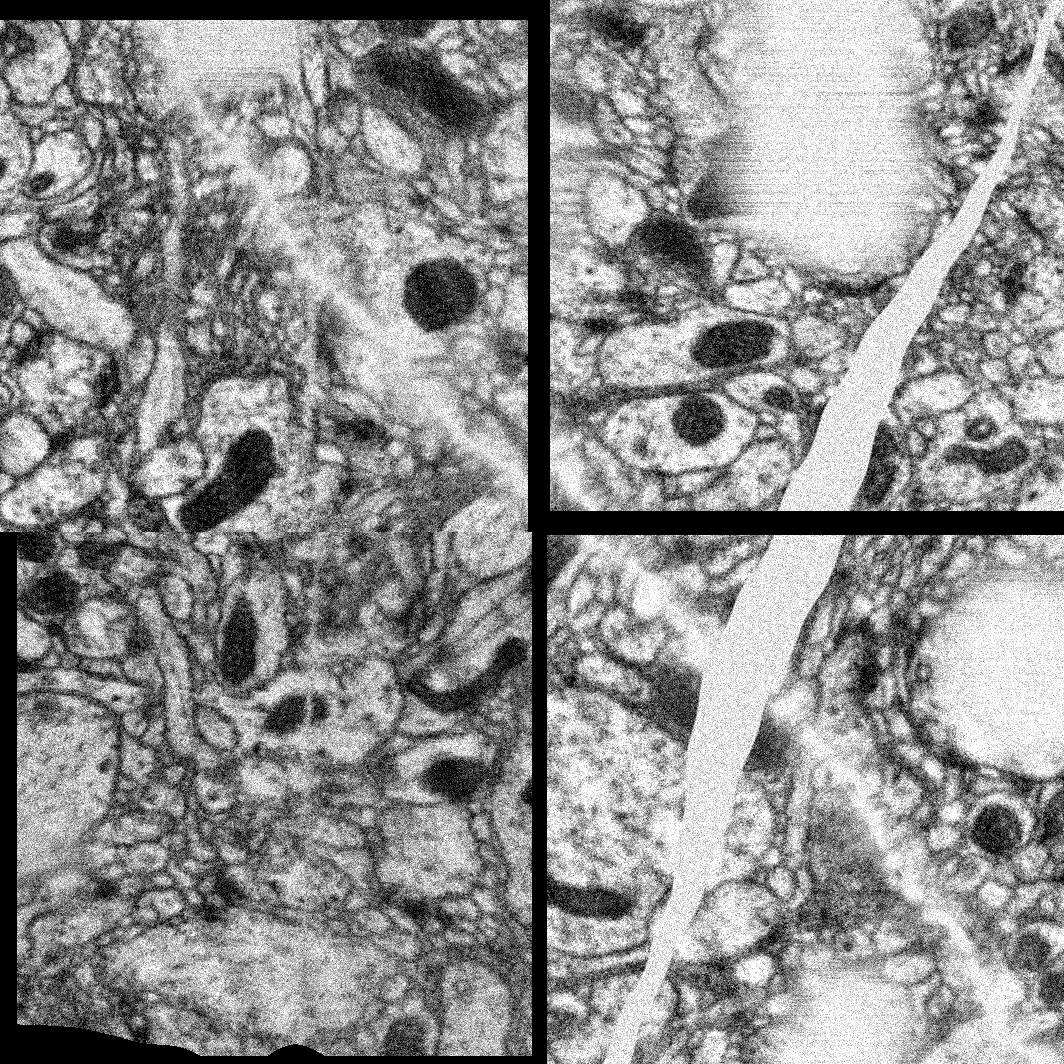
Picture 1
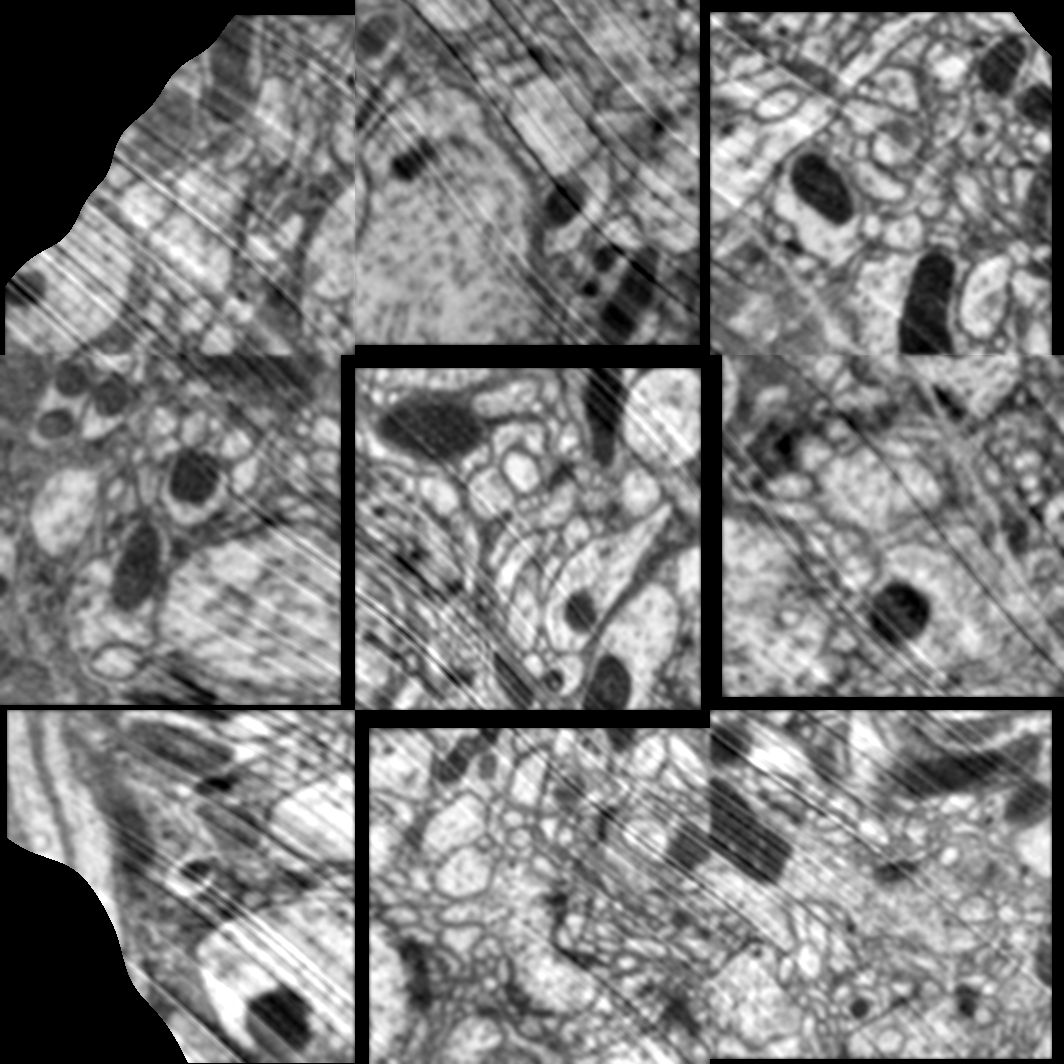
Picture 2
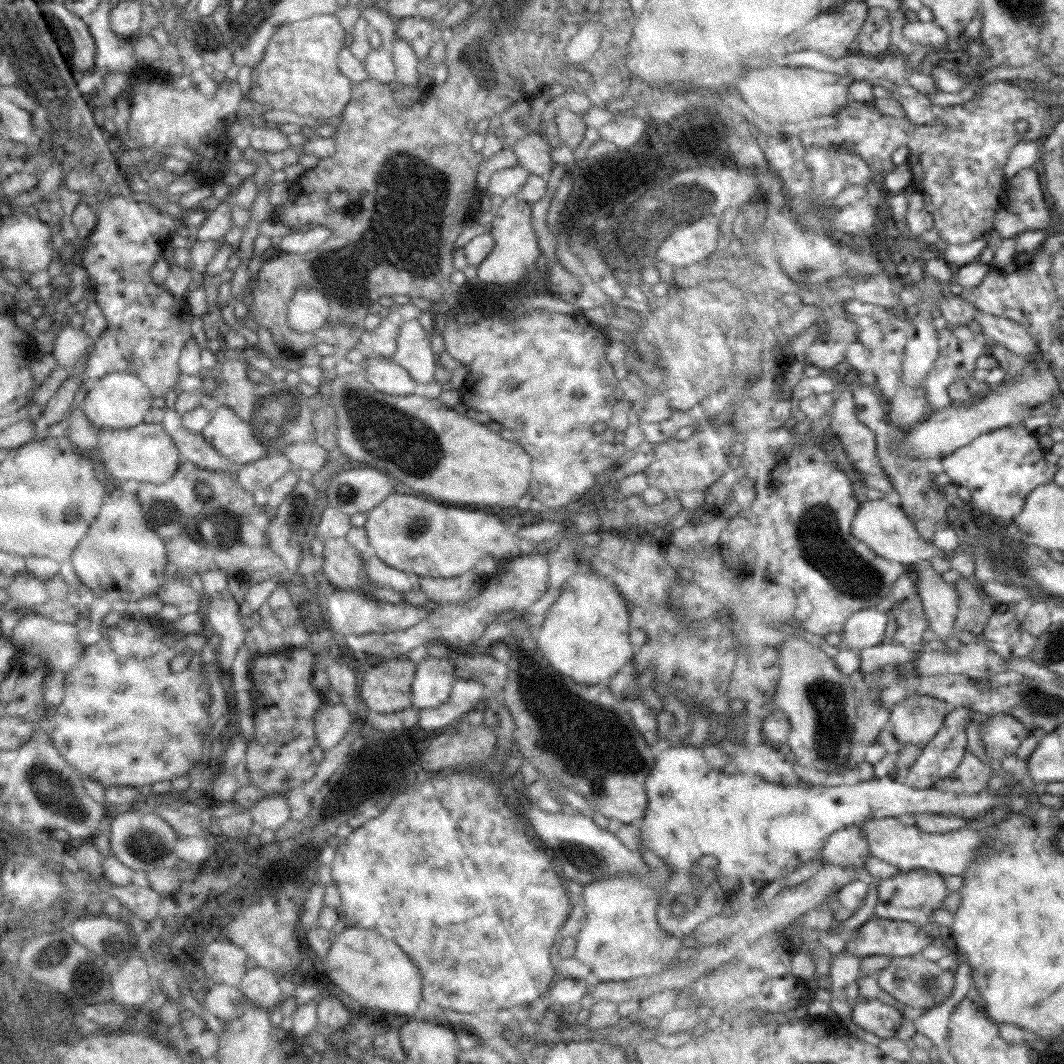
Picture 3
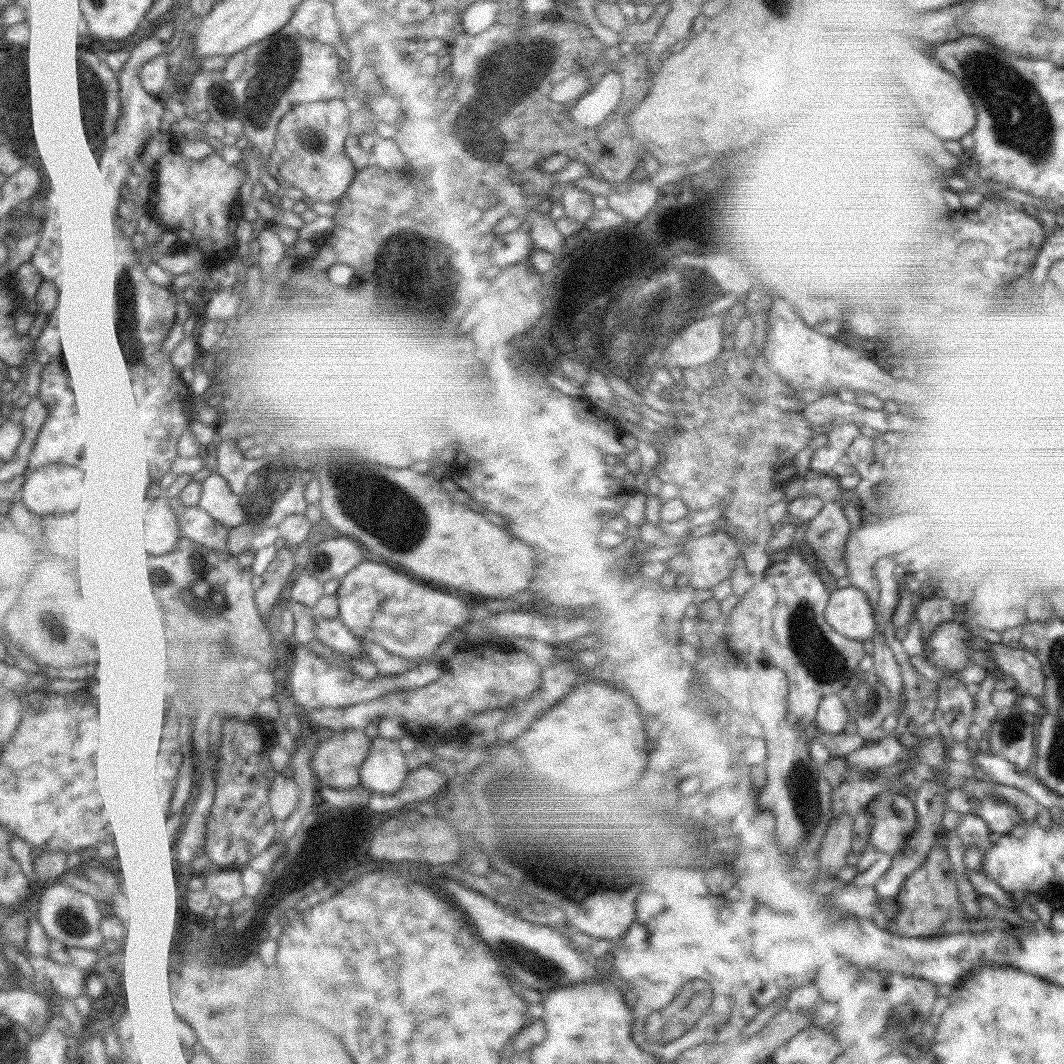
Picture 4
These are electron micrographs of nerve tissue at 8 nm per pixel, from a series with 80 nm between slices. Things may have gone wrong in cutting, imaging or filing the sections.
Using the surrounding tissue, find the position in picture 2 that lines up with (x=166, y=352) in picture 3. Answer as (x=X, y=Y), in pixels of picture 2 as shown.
(x=529, y=878)

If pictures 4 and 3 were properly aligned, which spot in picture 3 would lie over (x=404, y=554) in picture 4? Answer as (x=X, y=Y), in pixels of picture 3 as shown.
(x=430, y=482)

